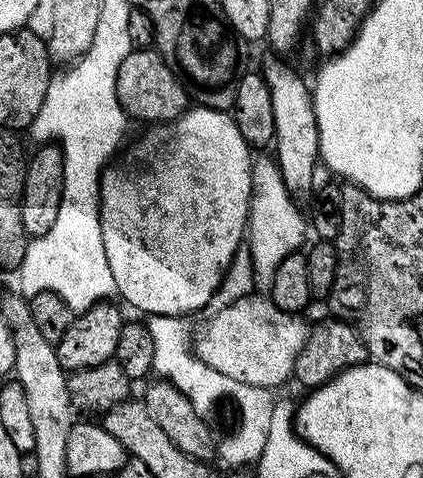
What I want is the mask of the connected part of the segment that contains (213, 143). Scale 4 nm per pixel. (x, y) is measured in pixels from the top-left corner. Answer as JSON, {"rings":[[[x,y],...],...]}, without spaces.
{"rings":[[[192,106],[184,115],[174,120],[170,125],[159,125],[139,143],[139,151],[147,155],[147,167],[139,167],[136,171],[126,171],[123,167],[111,165],[104,170],[99,179],[99,220],[101,221],[101,241],[105,245],[105,257],[109,257],[109,273],[113,273],[115,290],[118,298],[124,304],[144,311],[144,316],[172,315],[190,316],[190,311],[199,311],[208,306],[214,296],[223,275],[237,253],[238,245],[244,242],[245,232],[249,227],[251,214],[251,164],[253,162],[252,148],[248,147],[245,137],[237,129],[234,118],[226,111],[215,111],[212,107]]]}

